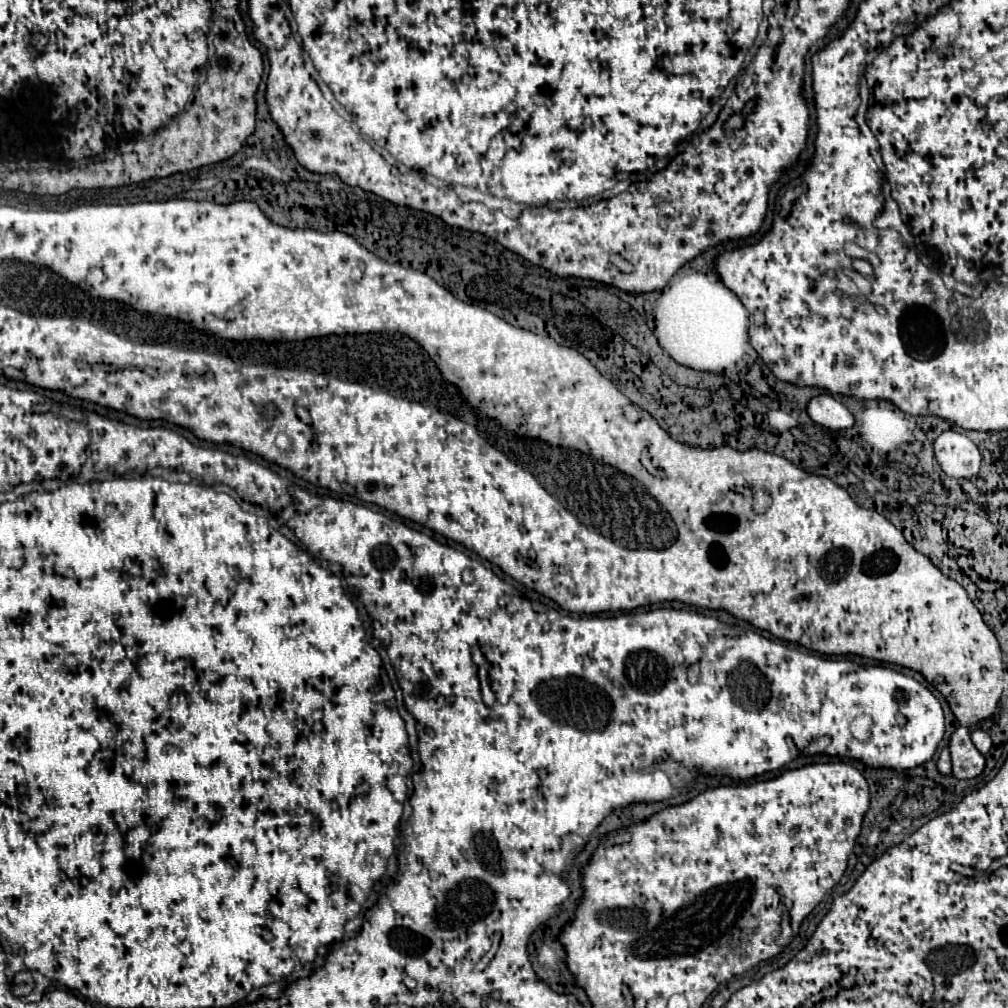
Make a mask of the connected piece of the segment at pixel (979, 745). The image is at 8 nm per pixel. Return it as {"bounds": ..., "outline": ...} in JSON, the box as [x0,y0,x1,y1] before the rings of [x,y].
{"bounds":[972,729,992,755],"outline":[[[978,729],[978,731],[972,733],[972,743],[976,745],[976,749],[978,749],[982,755],[986,755],[986,753],[990,751],[990,747],[992,747],[990,735],[988,735],[986,731],[982,731],[982,729]]]}

